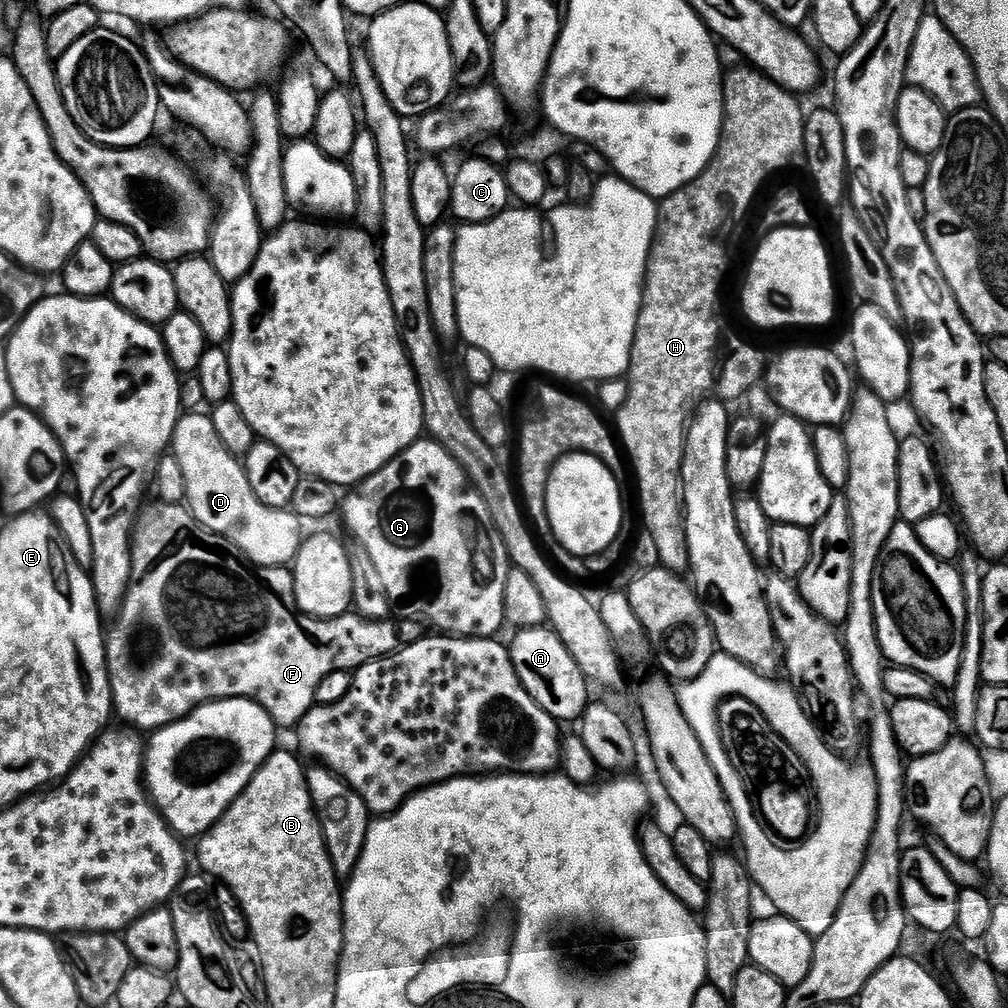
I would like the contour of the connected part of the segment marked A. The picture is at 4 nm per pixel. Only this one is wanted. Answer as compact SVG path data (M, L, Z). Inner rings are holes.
M548 626L522 628L515 635L510 651L514 670L526 694L530 694L530 698L534 698L534 702L538 702L538 706L542 706L542 710L546 710L546 714L553 716L557 722L579 721L590 703L590 681L582 674L578 662L574 662L570 650L566 650L558 634Z

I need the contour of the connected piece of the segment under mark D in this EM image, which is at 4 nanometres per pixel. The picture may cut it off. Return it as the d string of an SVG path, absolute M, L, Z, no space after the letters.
M181 415L170 448L175 460L182 466L182 474L186 482L187 507L194 514L194 518L202 522L202 526L234 542L260 568L283 568L295 561L306 539L305 525L295 512L274 509L258 500L258 495L250 486L250 478L244 470L243 463L224 448L222 438L218 436L218 430L214 430L211 415Z

